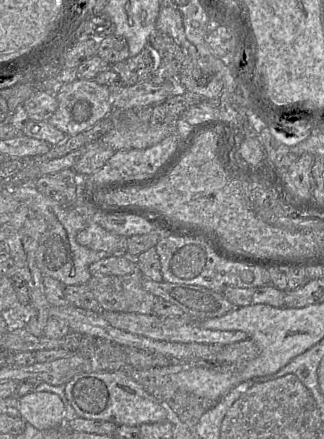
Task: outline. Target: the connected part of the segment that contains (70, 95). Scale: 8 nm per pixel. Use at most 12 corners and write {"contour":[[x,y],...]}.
{"contour":[[67,76],[47,121],[67,136],[113,111],[110,88]]}

